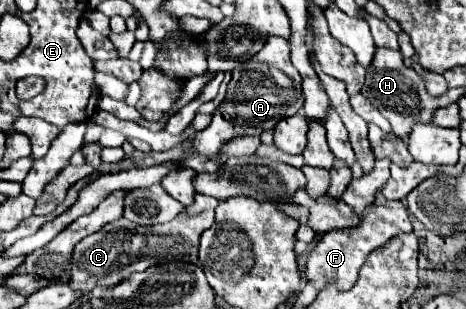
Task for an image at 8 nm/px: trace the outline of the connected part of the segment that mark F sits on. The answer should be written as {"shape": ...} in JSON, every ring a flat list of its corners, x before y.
{"shape":[[376,192,376,200,370,206,366,206,358,226,344,228,344,230,330,230,322,236,322,240,316,244,316,248,308,256,306,276,308,280,314,282,318,290,322,290,328,282,336,282,340,290,350,290,358,278,358,270,364,264,366,256,374,248,382,246,392,236,402,232,412,232,408,208,402,202,390,202,380,192]]}

